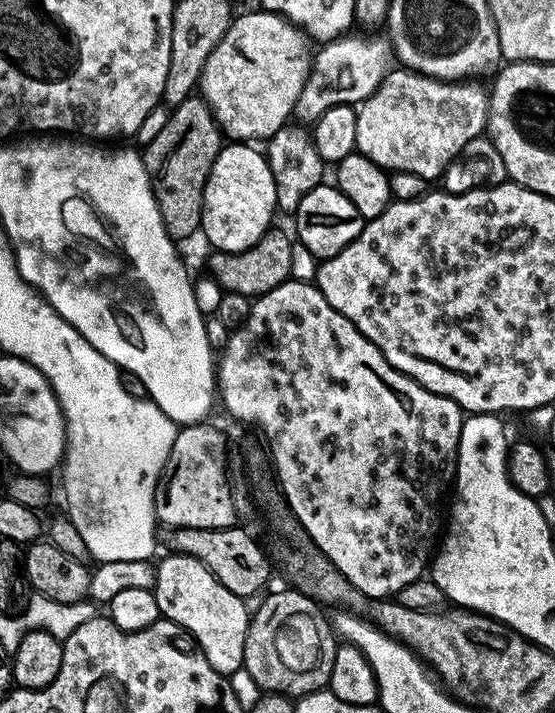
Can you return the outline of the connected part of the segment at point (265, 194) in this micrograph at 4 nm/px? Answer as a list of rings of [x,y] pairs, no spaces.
[[[228,142],[223,145],[214,158],[214,166],[206,178],[204,197],[202,198],[202,222],[200,232],[218,252],[245,252],[256,245],[273,227],[272,215],[277,215],[276,187],[274,174],[268,165],[268,157],[259,147],[248,142]]]

